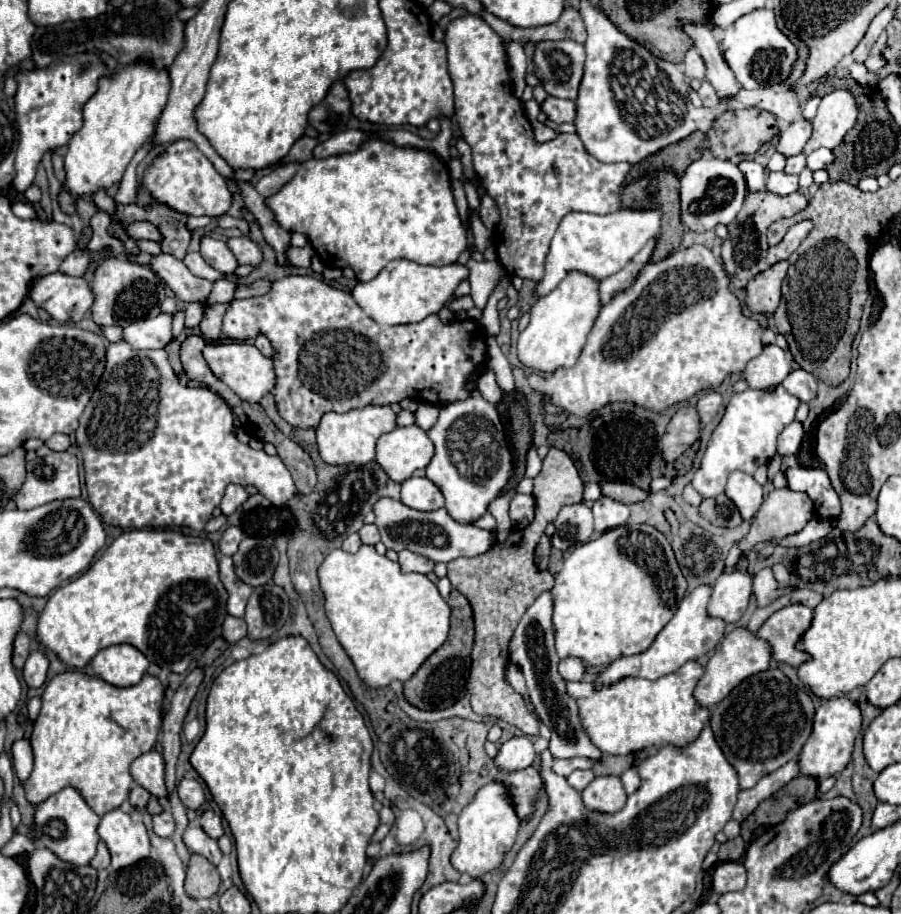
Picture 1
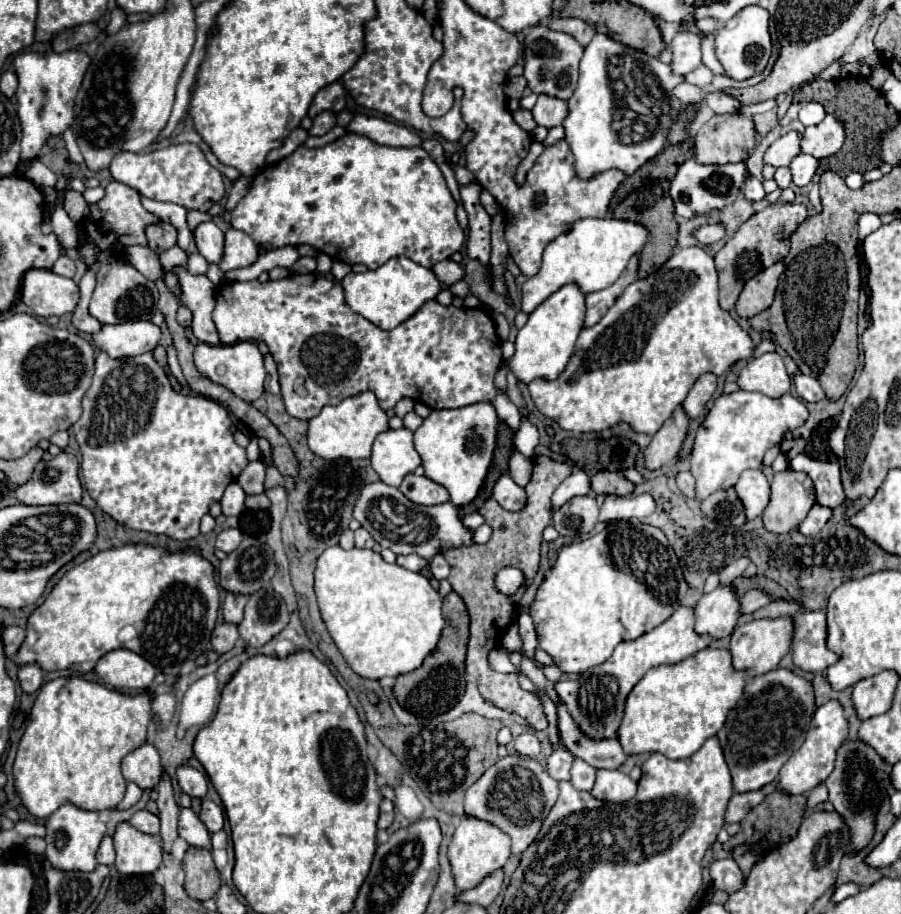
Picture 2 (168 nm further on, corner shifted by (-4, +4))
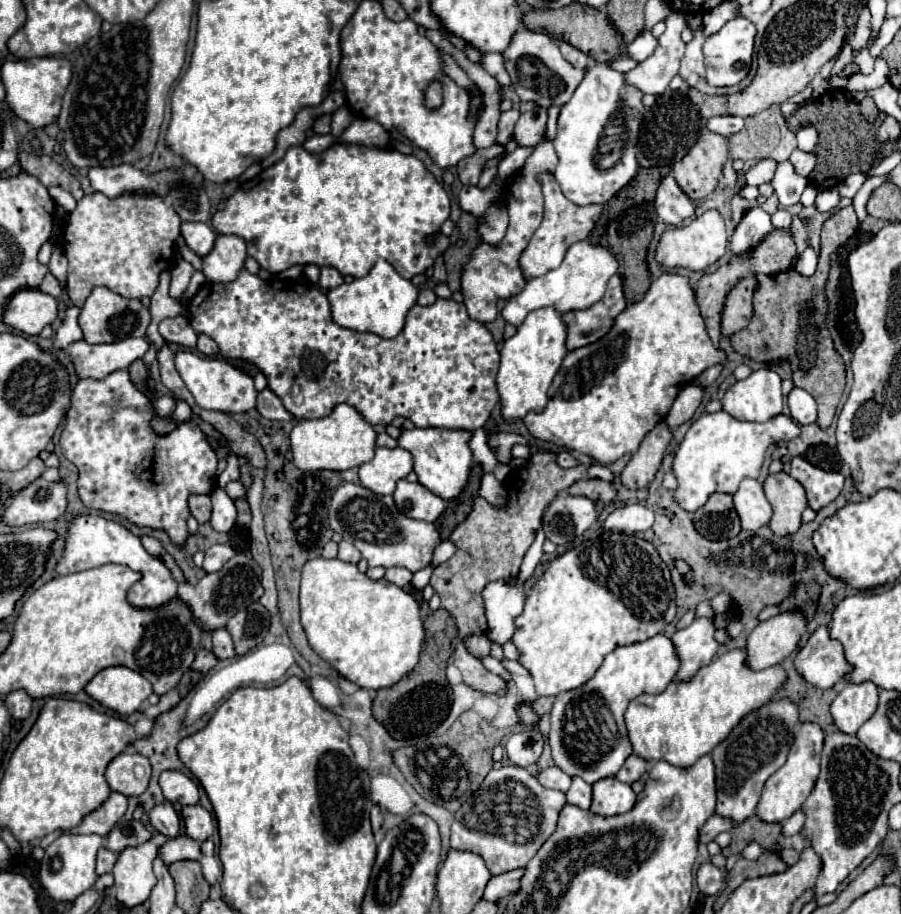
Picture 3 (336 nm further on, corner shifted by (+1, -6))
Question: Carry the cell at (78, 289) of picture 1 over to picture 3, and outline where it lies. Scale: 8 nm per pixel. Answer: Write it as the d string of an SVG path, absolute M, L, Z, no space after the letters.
M20 289L4 309L4 325L34 337L58 317L58 301L38 289Z

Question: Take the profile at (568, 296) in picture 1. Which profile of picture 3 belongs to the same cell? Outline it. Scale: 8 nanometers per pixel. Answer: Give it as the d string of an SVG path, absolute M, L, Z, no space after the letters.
M542 307L538 311L530 311L518 331L504 341L500 351L500 371L496 377L496 389L500 395L500 415L506 423L522 421L528 413L538 413L546 407L548 387L566 355L566 325L562 321L562 313L552 307Z

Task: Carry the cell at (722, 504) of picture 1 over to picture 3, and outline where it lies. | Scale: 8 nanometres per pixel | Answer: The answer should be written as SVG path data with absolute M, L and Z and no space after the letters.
M712 493L706 505L694 513L692 521L696 531L712 541L730 539L740 533L740 519L732 505L732 495Z

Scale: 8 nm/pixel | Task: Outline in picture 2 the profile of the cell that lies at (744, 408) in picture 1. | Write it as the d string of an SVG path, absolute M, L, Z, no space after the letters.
M743 389L721 395L695 437L691 473L697 481L697 499L703 501L719 489L733 487L745 469L761 469L765 451L777 445L787 429L799 427L807 415L805 403L791 393L785 393L779 399Z

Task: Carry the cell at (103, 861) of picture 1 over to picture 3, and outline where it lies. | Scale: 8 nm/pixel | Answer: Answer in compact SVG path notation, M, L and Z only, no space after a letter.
M102 847L102 849L98 851L98 859L96 859L96 873L98 873L98 875L110 873L110 871L114 869L116 859L118 859L116 853L112 853L112 851L108 851L106 847Z

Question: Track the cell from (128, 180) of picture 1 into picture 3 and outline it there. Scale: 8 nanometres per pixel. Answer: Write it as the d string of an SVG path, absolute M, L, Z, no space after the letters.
M50 187L48 191L50 191L50 197L52 197L58 205L62 205L68 213L76 207L76 199L74 199L70 193L66 193L62 187Z

